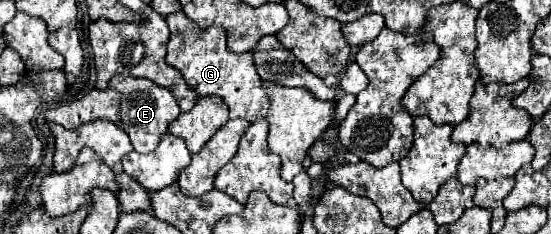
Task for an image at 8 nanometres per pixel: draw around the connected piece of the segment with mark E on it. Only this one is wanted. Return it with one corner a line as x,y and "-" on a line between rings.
118,74
110,80
106,90
92,90
82,100
48,110
46,118
48,122
60,124
68,130
76,130
78,126
86,122
94,122
94,120
110,120
130,136
134,150
148,154
158,148
162,136
168,132
168,124
176,120
178,114
180,114
180,108
168,88
162,88
148,78
132,78
132,76
124,78

